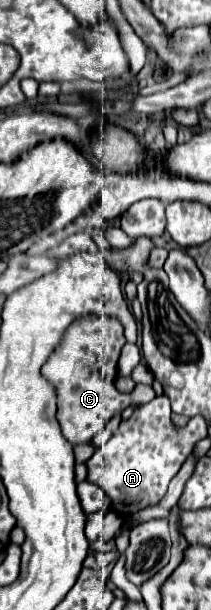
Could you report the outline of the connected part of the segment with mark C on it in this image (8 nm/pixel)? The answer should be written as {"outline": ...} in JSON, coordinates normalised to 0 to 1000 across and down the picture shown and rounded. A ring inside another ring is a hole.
{"outline":[[[398,518],[313,541],[275,577],[256,577],[209,597],[199,613],[265,636],[265,682],[322,725],[370,728],[389,721],[436,721],[550,675],[578,675],[616,662],[692,662],[730,656],[739,646],[711,630],[645,630],[616,646],[578,646],[550,639],[540,623],[559,615],[555,597],[588,561],[588,538],[578,531],[559,531],[559,525]]]}

